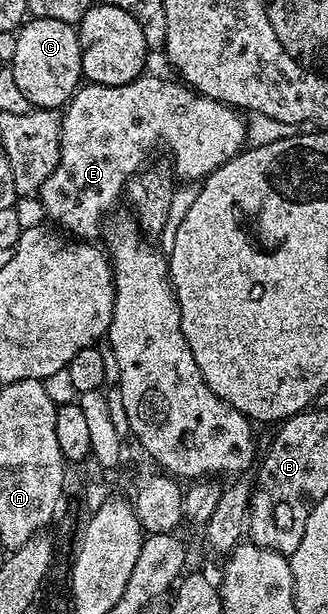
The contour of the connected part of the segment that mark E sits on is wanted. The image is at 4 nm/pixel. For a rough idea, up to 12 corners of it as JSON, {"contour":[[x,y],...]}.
{"contour":[[145,73],[88,83],[60,120],[45,216],[96,241],[159,143],[201,180],[240,154],[245,116]]}

